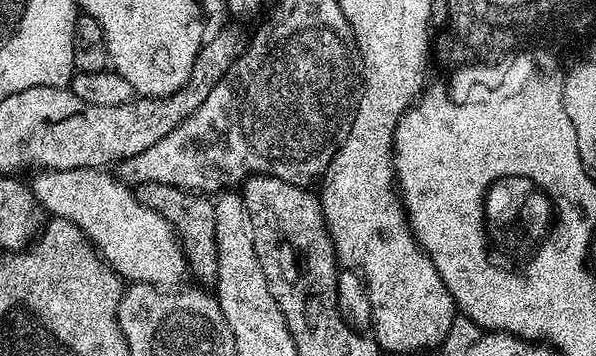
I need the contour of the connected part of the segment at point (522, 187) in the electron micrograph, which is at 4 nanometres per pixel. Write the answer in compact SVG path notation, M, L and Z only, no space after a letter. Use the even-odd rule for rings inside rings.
M495 174L495 178L483 186L483 194L479 194L479 234L483 234L483 259L487 266L496 266L503 274L527 274L527 270L539 262L539 254L547 250L547 242L555 238L555 230L559 230L559 202L555 202L555 194L551 194L543 182L535 182L531 174Z

